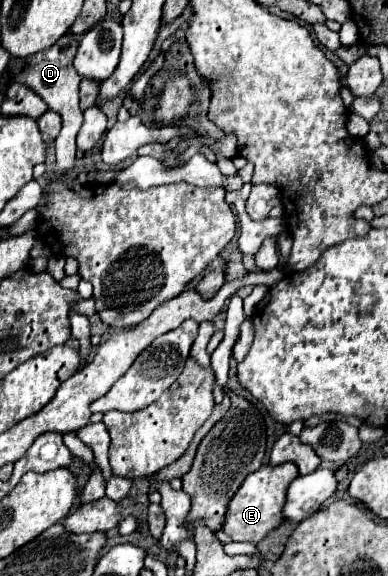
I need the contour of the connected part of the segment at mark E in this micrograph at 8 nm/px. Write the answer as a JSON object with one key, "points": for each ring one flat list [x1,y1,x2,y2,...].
{"points":[[282,463,282,465,262,465,258,471,250,473,234,497,230,499,224,515,222,529,232,541,248,541,258,543,262,541,272,529,284,523,284,505,286,505,286,489,298,477,296,465]]}

